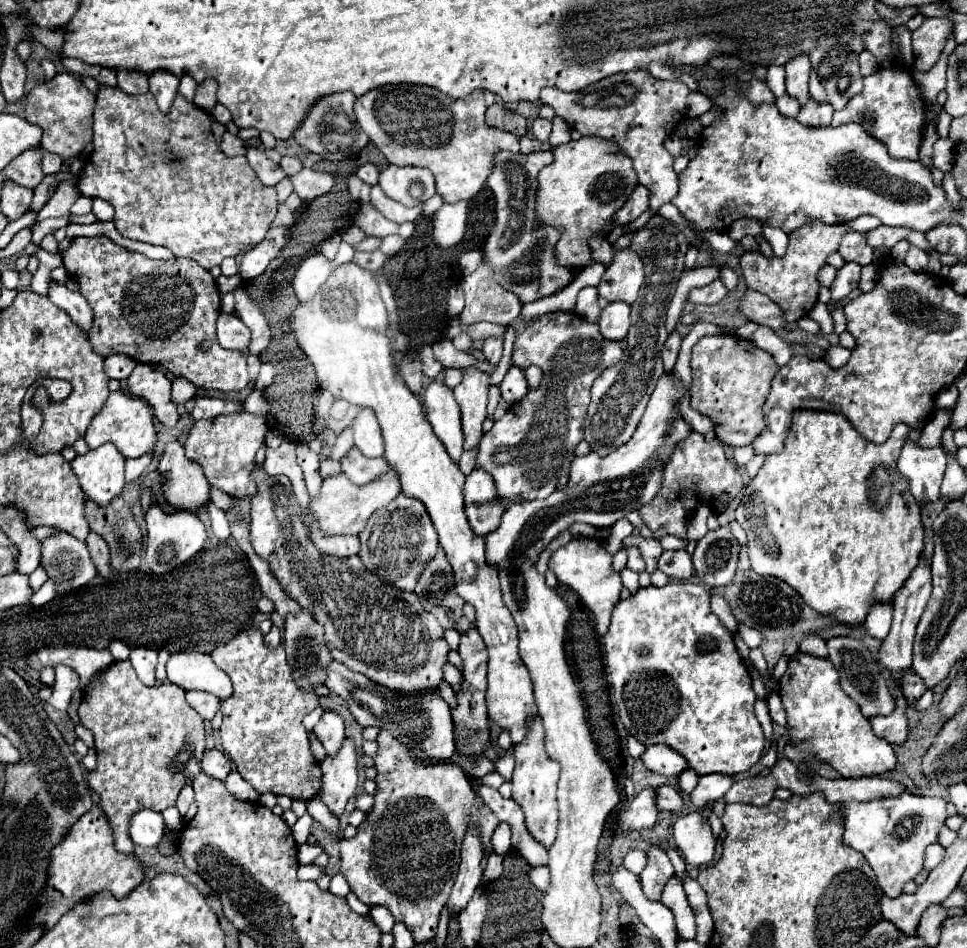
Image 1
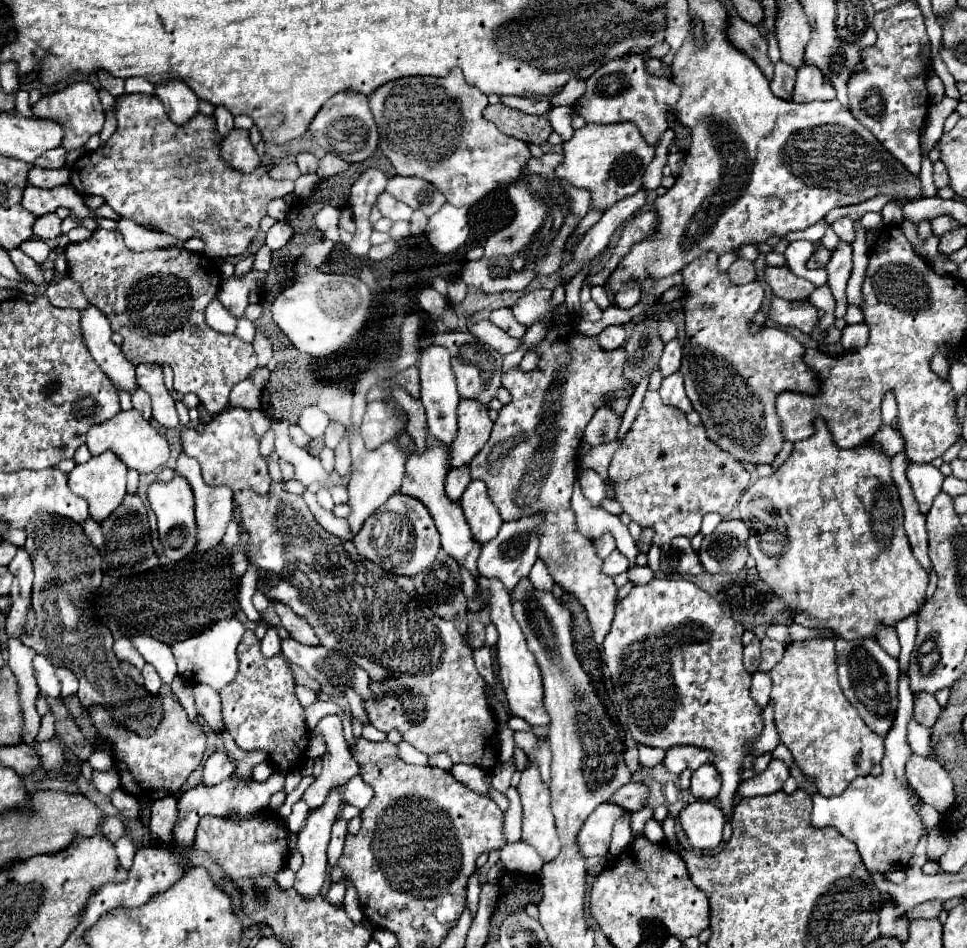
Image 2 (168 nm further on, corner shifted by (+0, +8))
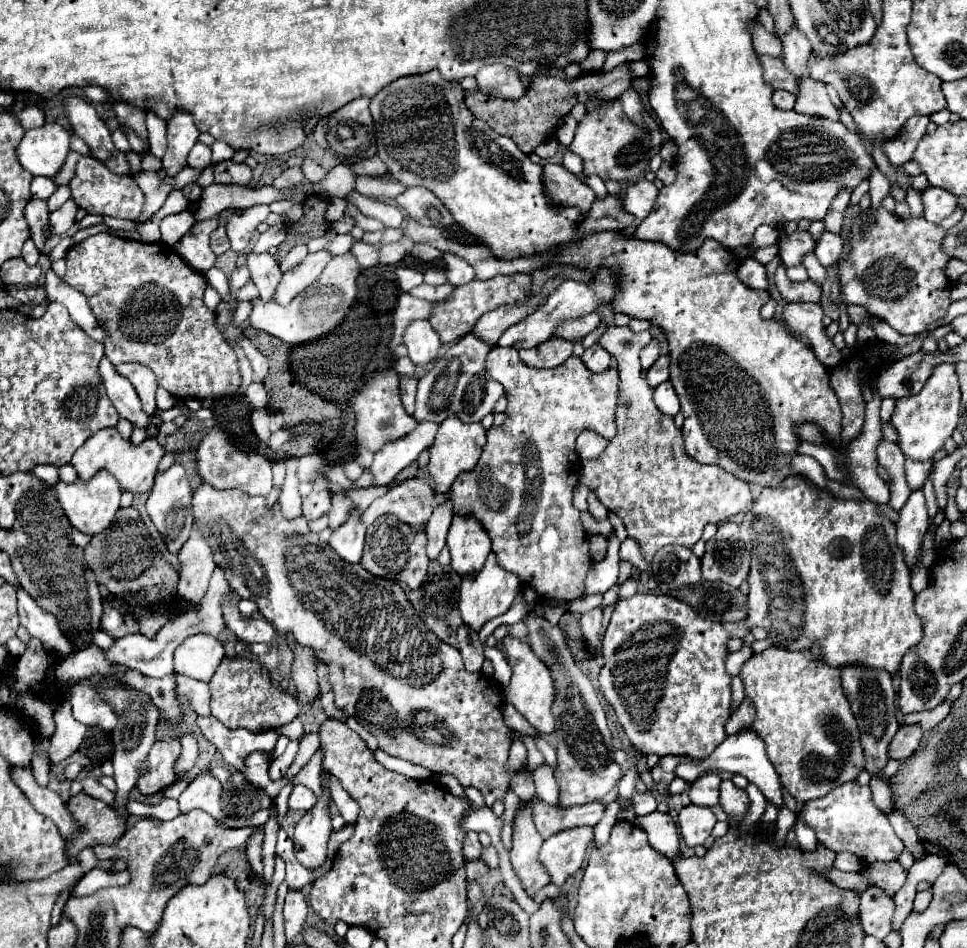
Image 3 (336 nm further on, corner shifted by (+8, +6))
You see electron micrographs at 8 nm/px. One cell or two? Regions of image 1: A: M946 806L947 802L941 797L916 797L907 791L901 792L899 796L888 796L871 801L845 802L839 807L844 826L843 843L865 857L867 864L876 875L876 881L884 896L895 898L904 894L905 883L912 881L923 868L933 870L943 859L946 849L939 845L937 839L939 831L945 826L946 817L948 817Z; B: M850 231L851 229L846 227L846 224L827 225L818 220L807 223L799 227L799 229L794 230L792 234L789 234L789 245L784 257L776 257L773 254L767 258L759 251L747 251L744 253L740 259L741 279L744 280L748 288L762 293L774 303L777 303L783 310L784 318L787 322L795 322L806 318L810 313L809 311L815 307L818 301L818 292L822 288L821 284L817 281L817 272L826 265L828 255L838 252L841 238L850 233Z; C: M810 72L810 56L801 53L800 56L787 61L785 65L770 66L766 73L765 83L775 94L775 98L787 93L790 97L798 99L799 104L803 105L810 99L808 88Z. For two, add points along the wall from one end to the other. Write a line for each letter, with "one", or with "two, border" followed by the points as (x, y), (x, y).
A: two, border (936, 842), (932, 842), (924, 850), (924, 867)
B: one
C: two, border (782, 65), (784, 79), (786, 92)

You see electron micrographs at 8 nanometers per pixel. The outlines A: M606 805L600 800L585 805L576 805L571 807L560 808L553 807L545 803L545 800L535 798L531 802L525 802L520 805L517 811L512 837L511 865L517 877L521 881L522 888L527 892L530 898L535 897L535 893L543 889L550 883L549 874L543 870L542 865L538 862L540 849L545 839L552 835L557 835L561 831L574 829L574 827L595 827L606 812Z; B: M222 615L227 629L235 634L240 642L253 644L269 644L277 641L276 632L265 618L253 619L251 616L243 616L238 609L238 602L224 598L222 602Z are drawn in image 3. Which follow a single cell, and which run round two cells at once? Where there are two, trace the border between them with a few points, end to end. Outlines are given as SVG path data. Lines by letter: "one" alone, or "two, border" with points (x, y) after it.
A: two, border (530, 802), (529, 809), (533, 826), (543, 840)
B: one

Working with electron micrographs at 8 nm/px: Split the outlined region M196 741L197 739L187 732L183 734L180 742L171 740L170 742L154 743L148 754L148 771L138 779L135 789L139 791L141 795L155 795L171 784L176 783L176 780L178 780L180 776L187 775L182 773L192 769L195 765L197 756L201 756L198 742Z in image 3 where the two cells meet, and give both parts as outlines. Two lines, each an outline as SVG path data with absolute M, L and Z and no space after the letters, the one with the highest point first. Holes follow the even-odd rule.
M190 733L183 734L180 745L182 746L181 752L179 752L179 757L177 757L177 760L174 764L174 771L179 776L185 776L187 774L182 774L190 769L193 768L195 765L197 756L201 756L199 751L198 742L196 742L197 739Z
M177 740L156 742L148 754L148 771L136 783L136 790L141 795L155 795L176 783L179 775L174 771L174 764L182 746Z

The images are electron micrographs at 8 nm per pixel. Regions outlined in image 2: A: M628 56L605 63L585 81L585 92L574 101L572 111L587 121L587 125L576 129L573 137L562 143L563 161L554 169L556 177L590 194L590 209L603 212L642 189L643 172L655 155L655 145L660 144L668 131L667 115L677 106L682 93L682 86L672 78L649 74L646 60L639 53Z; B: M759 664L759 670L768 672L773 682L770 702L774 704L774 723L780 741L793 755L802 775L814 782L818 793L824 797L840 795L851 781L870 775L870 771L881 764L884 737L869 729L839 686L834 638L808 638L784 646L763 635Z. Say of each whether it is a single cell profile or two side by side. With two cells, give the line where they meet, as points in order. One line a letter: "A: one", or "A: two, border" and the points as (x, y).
A: two, border (587, 123), (606, 124), (628, 121), (635, 126), (649, 144), (654, 146)
B: two, border (785, 646), (782, 657), (768, 672)

